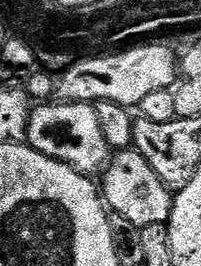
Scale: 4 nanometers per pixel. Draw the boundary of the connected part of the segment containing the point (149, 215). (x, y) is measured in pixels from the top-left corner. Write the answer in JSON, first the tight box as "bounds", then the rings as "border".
{"bounds":[101,147,173,226],"border":[[[134,147],[116,151],[110,157],[101,179],[101,195],[106,207],[111,212],[121,214],[121,218],[133,222],[133,226],[157,226],[170,220],[173,193],[165,186],[165,182],[161,182],[161,178],[157,178],[153,166],[149,166],[149,162],[145,162],[145,158],[141,158]]]}

